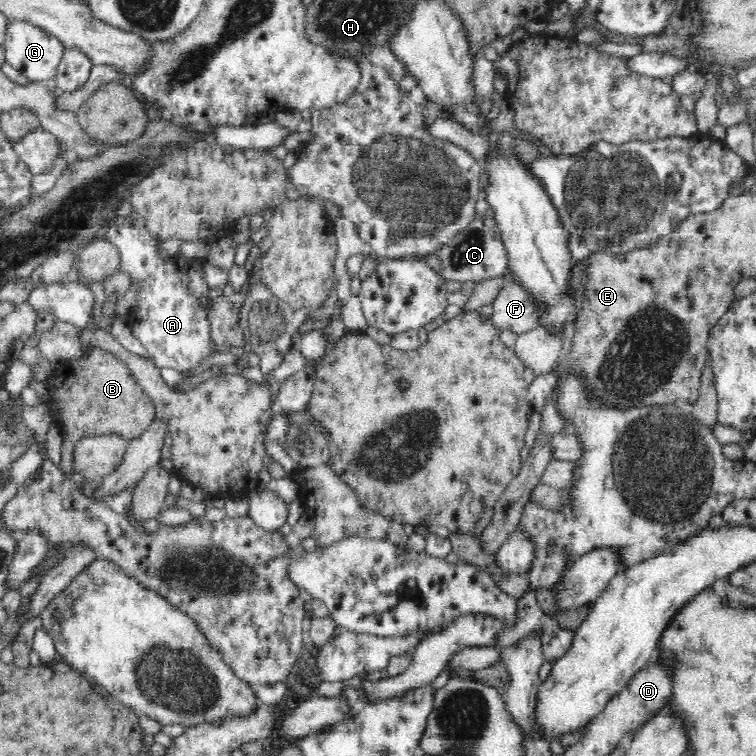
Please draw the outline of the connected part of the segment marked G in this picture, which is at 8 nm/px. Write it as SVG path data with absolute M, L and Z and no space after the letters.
M11 20L5 34L4 50L5 62L22 71L28 80L49 84L57 73L57 65L64 54L65 46L63 41L52 33L26 20Z

